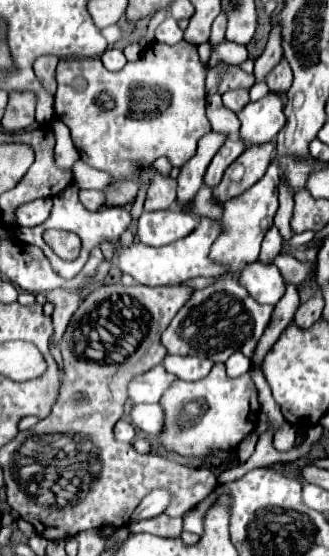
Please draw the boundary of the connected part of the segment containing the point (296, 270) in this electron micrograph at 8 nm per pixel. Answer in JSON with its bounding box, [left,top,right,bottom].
[273,253,313,287]

